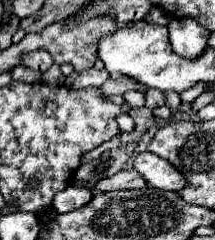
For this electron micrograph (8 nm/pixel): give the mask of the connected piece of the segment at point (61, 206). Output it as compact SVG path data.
M68 185L64 191L60 191L54 197L52 207L54 207L56 213L68 213L68 211L84 207L90 199L92 199L92 193L88 189L78 189L78 187Z

